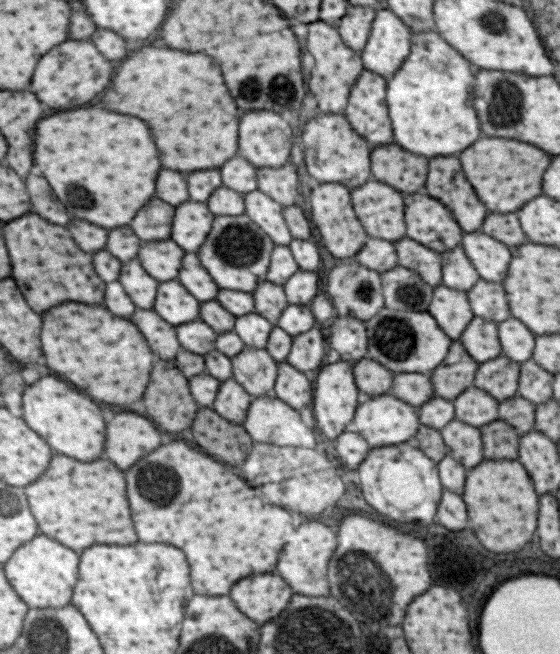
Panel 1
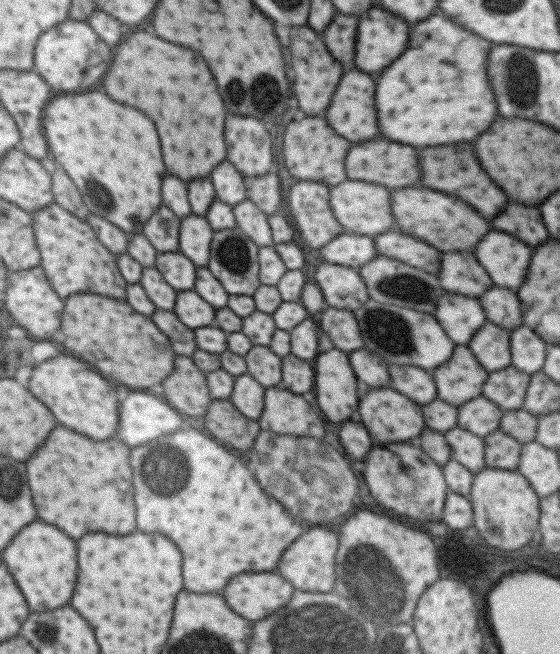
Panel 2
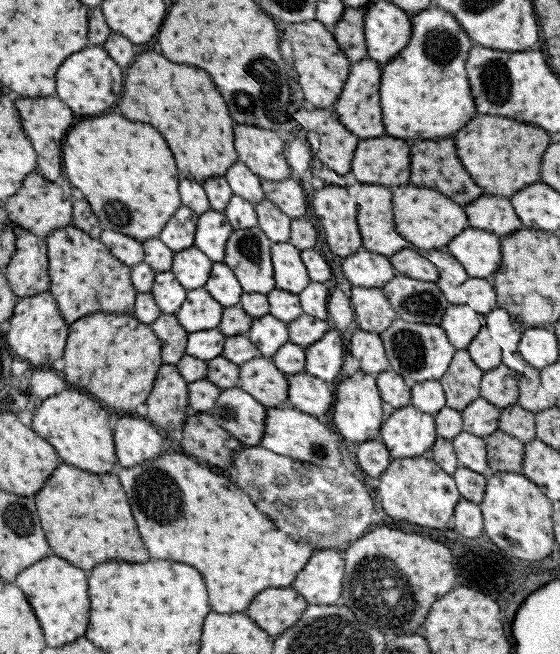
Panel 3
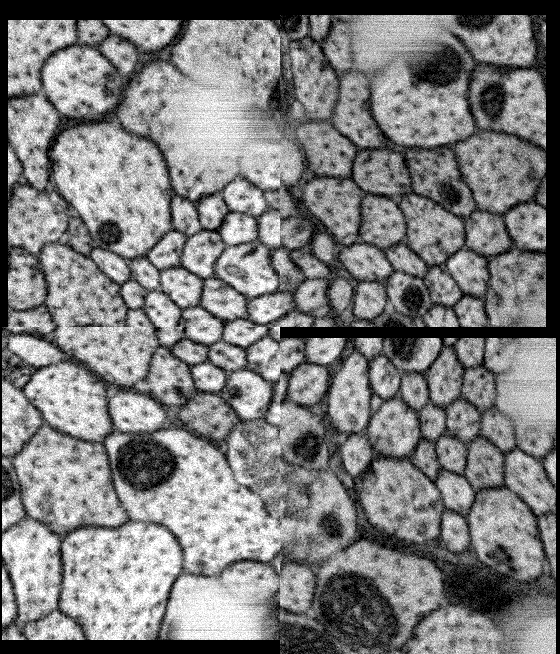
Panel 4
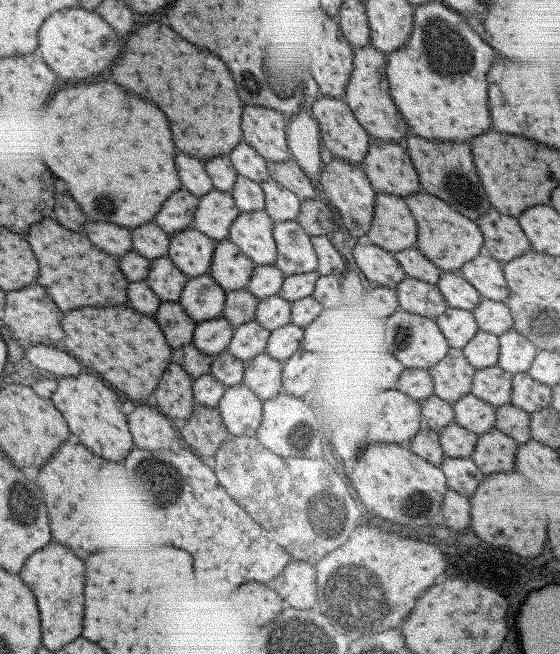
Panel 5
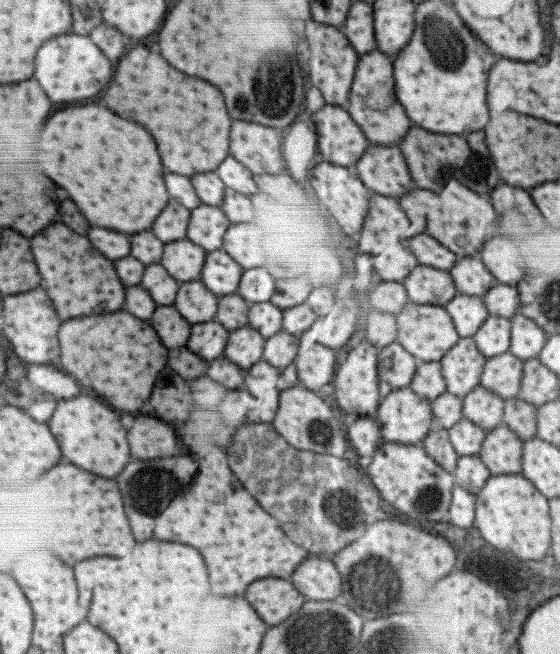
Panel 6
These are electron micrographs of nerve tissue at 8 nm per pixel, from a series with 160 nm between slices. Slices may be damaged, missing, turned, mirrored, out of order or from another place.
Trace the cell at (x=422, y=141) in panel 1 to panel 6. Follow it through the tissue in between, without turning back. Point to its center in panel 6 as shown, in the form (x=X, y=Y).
(x=439, y=77)

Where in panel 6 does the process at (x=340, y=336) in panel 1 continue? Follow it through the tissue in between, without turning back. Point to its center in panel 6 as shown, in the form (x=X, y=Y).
(x=380, y=328)

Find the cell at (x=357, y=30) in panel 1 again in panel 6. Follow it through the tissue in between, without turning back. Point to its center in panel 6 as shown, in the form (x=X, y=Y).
(x=359, y=26)

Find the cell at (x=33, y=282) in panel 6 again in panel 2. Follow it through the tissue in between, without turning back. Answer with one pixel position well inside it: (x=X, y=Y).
(x=14, y=242)

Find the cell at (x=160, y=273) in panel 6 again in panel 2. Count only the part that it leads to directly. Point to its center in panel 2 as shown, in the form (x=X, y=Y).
(x=160, y=293)

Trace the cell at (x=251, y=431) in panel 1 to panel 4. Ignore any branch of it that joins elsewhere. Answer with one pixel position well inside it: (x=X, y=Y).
(x=289, y=432)

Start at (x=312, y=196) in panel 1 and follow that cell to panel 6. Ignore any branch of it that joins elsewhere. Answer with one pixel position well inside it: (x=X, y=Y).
(x=346, y=197)

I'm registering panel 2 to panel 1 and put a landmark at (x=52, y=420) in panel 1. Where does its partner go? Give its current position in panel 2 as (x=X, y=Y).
(x=55, y=391)

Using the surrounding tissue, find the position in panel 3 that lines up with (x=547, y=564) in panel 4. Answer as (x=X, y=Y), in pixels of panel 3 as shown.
(x=556, y=548)

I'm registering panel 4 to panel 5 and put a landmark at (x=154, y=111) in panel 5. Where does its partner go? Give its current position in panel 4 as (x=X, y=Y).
(x=155, y=151)

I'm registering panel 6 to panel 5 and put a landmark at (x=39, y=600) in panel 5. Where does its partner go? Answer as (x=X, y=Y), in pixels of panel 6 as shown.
(x=28, y=599)

